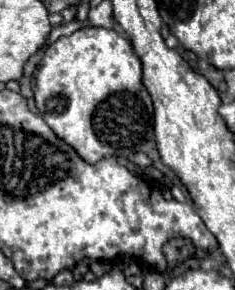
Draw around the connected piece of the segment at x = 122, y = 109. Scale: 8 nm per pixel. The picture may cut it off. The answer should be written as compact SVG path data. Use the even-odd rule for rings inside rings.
M79 28L71 36L61 36L51 44L37 68L35 104L49 128L89 164L105 156L127 158L153 136L153 104L141 82L141 60L135 56L131 42L115 30Z

